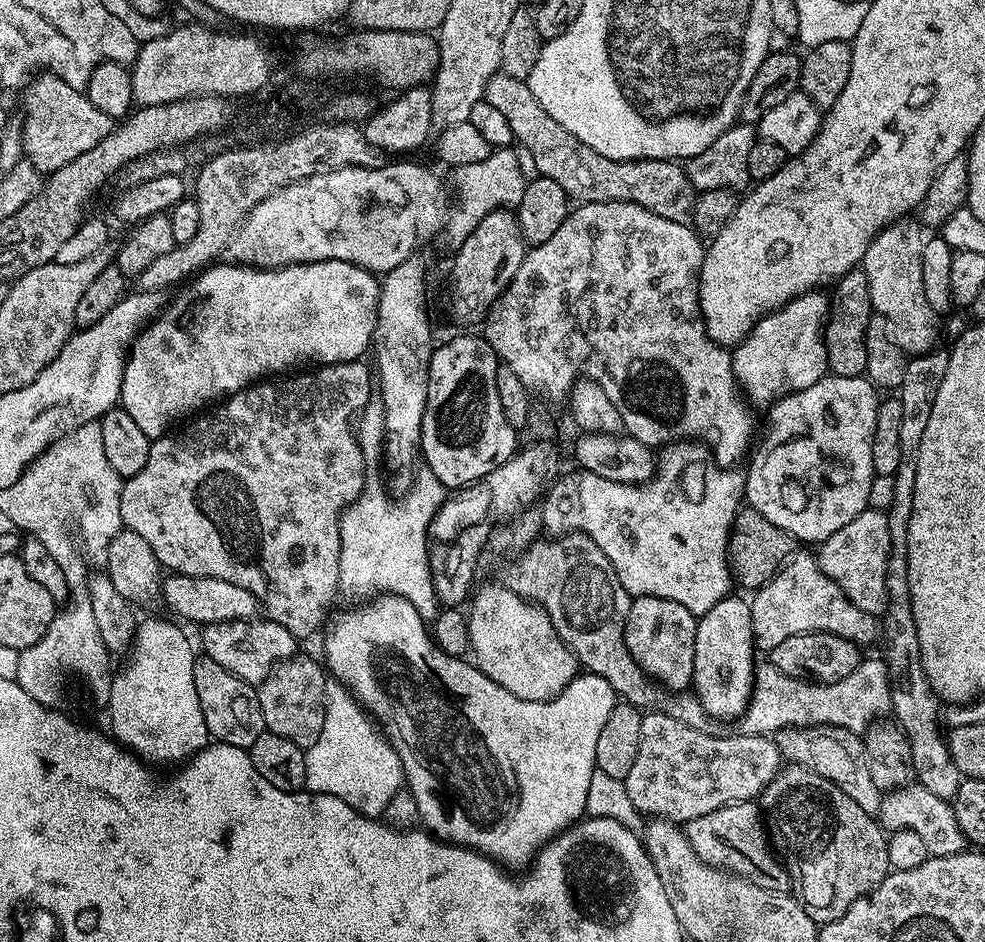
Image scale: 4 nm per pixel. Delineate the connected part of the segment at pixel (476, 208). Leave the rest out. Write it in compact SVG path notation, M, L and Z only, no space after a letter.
M511 147L493 150L482 162L470 162L470 166L455 169L456 209L447 213L442 224L442 237L452 250L459 248L469 234L486 218L486 214L511 209L519 205L526 177L519 168L519 158Z

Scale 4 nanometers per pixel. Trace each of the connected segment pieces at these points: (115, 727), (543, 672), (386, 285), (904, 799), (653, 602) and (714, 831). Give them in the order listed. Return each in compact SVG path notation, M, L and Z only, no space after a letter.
M144 619L137 623L136 637L126 656L128 661L121 672L119 669L113 675L106 705L112 719L111 735L128 751L153 765L187 762L210 743L206 718L202 718L202 706L194 686L197 653L192 652L187 634L176 624Z
M485 583L485 588L477 587L471 597L472 609L467 609L470 652L475 663L498 686L510 690L523 700L552 700L566 685L578 675L578 661L576 655L568 648L566 642L554 630L550 618L539 604L524 600L514 589L503 583Z
M416 259L403 260L401 264L394 266L394 270L383 273L376 311L374 353L376 352L377 369L375 368L375 371L378 375L378 396L380 392L379 399L384 406L382 464L388 467L388 472L392 475L390 488L396 494L403 494L412 487L414 473L418 468L418 457L421 455L422 414L426 410L426 398L428 397L428 367L434 351L432 324L428 321L428 288L424 285L424 264Z
M918 782L907 788L895 788L881 797L880 808L876 813L880 827L885 833L891 834L910 830L926 842L929 856L949 856L965 851L966 841L962 834L962 826L958 826L955 807L949 801L938 798L938 794L930 794Z
M657 596L635 597L624 623L626 650L638 662L644 675L652 677L661 688L679 694L692 683L694 674L694 642L697 617L686 606Z
M759 803L727 804L710 814L702 814L702 818L689 820L683 829L694 854L702 862L733 872L735 876L744 876L766 890L789 891L788 870L768 839Z

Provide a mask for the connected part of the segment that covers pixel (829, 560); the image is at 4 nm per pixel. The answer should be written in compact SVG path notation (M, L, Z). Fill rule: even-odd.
M865 508L862 514L858 514L858 518L846 522L842 530L823 540L818 548L818 559L826 578L838 582L846 598L850 598L858 610L866 610L872 616L879 617L888 604L886 566L892 543L887 515L883 511L875 512L874 508Z

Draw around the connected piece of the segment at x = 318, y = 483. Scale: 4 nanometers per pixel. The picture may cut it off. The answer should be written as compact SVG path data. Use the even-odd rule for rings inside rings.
M351 360L341 364L325 364L315 370L304 370L299 374L285 375L283 378L253 382L216 406L221 408L213 407L189 419L181 427L185 427L181 432L172 430L163 436L155 437L150 446L150 458L146 458L146 466L142 466L138 474L124 480L124 489L120 495L120 519L123 527L146 538L146 542L150 542L150 550L154 550L161 565L169 573L181 572L187 576L209 576L222 578L222 582L234 582L234 586L250 590L250 594L254 594L259 600L263 615L278 622L278 626L286 626L290 634L304 638L314 635L317 631L317 635L325 627L333 611L332 599L338 596L340 586L340 515L348 505L360 497L360 491L366 483L366 461L360 444L356 441L354 421L358 413L370 403L371 396L368 395L371 392L373 395L374 392L374 376L370 368L369 372L364 362Z

